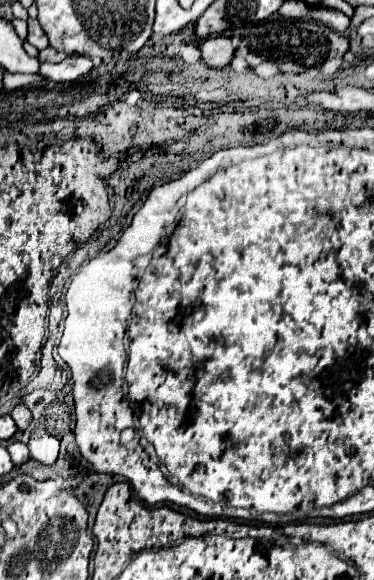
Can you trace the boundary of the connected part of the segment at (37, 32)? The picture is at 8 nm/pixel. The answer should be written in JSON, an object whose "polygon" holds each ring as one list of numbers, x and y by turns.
{"polygon":[[29,18,29,20,27,20,27,24,29,24,29,36,27,36,27,42,29,42,29,44,33,44,37,50,47,48,47,46,49,46,49,40,47,40,47,36,45,36,45,32,43,32,43,28,41,28,39,20]]}

